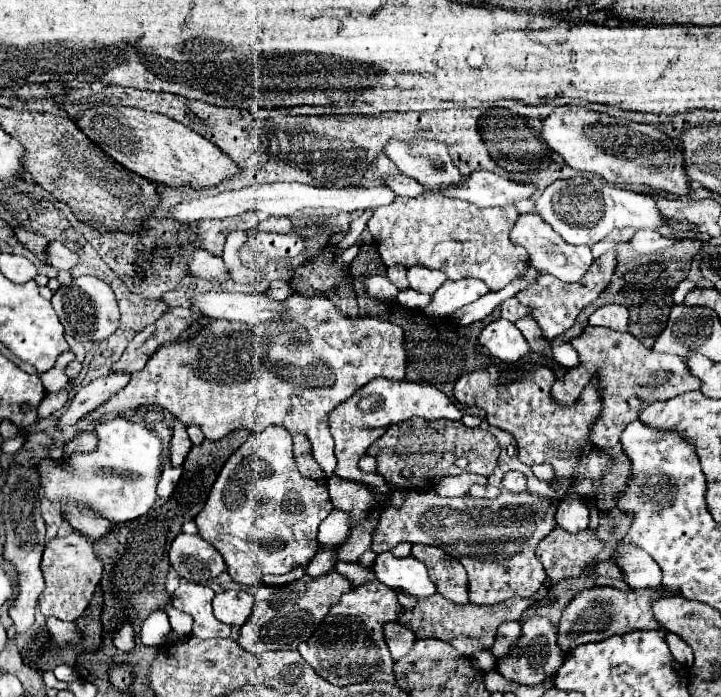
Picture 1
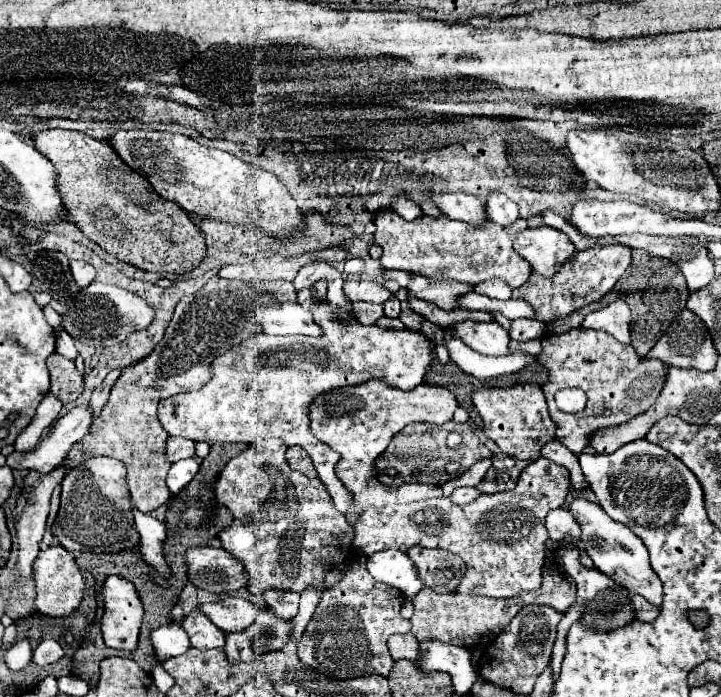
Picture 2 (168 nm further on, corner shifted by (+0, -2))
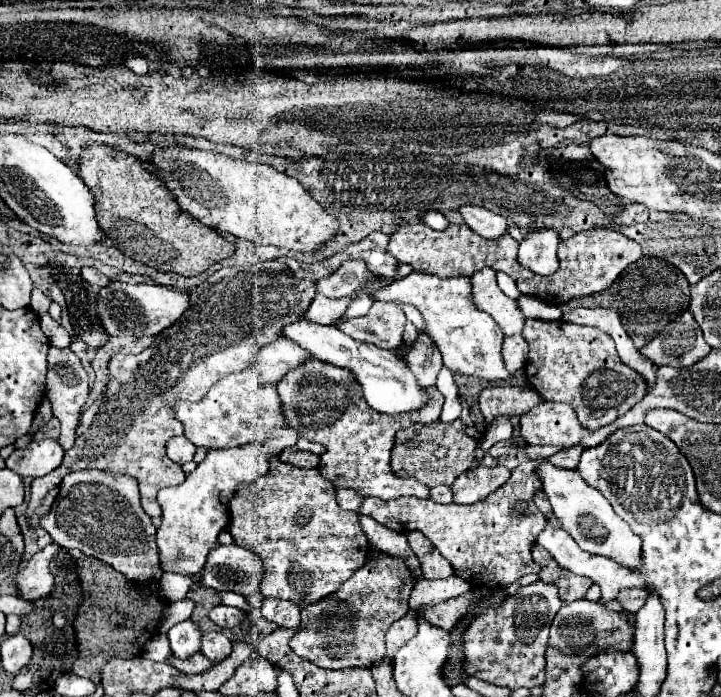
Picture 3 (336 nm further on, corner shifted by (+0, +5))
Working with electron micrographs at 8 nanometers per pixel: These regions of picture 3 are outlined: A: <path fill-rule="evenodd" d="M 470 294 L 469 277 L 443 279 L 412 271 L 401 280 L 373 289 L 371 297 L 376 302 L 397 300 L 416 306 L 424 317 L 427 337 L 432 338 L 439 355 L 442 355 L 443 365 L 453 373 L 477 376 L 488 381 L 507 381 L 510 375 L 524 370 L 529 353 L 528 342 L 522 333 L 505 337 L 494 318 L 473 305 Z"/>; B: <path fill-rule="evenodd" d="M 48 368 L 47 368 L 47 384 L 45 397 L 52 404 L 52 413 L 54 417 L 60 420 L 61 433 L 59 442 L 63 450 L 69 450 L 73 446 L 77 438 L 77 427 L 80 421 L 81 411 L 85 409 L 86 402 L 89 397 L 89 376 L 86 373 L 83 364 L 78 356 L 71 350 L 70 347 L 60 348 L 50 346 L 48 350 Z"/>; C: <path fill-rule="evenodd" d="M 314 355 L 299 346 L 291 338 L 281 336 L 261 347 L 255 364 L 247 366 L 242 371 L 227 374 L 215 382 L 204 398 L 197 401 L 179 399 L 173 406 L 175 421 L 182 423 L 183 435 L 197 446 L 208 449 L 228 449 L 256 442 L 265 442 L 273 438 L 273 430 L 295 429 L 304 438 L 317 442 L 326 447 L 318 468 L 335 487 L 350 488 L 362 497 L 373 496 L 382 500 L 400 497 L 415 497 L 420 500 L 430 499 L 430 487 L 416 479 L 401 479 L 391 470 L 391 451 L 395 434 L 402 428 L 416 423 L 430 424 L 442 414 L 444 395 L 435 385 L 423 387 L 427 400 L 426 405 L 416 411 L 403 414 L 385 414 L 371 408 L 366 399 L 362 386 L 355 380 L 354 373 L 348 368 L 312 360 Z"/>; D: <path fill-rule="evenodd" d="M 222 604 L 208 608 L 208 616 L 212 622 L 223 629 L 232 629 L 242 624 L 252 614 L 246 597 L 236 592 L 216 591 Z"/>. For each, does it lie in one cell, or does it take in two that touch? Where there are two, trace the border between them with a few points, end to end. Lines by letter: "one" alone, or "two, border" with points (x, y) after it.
A: two, border (505, 337), (501, 343), (500, 353), (509, 375)
B: one
C: two, border (311, 360), (288, 372), (276, 384), (277, 395), (281, 401), (285, 420), (292, 427)
D: two, border (222, 604), (239, 607), (248, 615)

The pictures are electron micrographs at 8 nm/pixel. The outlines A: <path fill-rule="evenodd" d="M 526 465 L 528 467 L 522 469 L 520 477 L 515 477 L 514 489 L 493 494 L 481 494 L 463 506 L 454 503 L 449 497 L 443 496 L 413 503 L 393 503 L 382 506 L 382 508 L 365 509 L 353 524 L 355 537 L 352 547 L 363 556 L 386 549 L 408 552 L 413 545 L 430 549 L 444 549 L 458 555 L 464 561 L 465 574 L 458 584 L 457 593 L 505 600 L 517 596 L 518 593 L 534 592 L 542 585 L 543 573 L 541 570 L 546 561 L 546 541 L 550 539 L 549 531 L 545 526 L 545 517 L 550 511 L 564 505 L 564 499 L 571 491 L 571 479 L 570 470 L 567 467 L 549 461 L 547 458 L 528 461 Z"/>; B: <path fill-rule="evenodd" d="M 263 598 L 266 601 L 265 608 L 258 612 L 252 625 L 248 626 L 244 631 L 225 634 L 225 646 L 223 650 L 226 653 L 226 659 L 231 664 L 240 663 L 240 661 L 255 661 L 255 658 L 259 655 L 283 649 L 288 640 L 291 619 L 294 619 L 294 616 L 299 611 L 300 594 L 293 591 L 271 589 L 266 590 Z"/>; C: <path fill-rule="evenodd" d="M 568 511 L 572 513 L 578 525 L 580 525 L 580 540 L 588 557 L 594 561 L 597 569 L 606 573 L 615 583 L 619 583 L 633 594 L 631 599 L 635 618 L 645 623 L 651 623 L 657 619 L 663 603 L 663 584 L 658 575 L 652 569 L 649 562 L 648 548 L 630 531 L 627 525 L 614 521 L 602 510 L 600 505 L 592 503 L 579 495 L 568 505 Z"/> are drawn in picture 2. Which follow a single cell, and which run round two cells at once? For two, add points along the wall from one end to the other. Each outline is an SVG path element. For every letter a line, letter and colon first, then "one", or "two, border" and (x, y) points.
A: one
B: two, border (265, 608), (275, 616), (290, 621)
C: two, border (633, 595), (643, 596), (650, 603), (660, 608)

